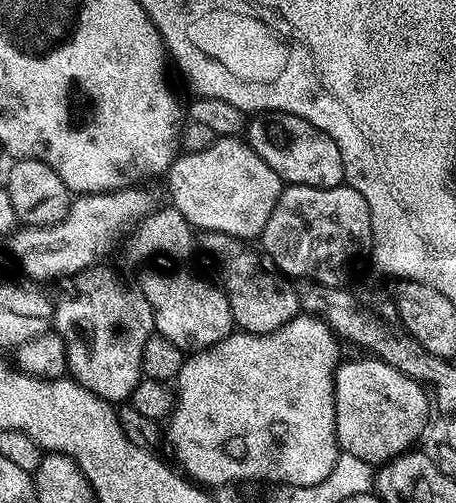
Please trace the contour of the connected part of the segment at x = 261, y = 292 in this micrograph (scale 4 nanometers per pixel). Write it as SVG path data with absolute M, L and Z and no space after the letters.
M241 250L236 256L228 257L223 291L231 306L233 323L240 331L267 334L279 330L299 315L299 292L296 287L293 289L289 285L292 283L284 275L268 267L265 269L261 265L262 257L258 256Z

